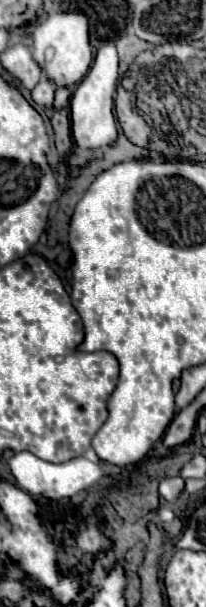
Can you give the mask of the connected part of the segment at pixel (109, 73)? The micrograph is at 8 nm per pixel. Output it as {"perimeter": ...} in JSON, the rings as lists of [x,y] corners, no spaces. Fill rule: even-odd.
{"perimeter":[[[104,41],[98,47],[94,65],[90,67],[88,75],[76,87],[70,99],[70,117],[72,117],[72,135],[82,149],[102,149],[110,147],[116,139],[116,119],[114,119],[114,95],[118,83],[118,55],[112,41]]]}

